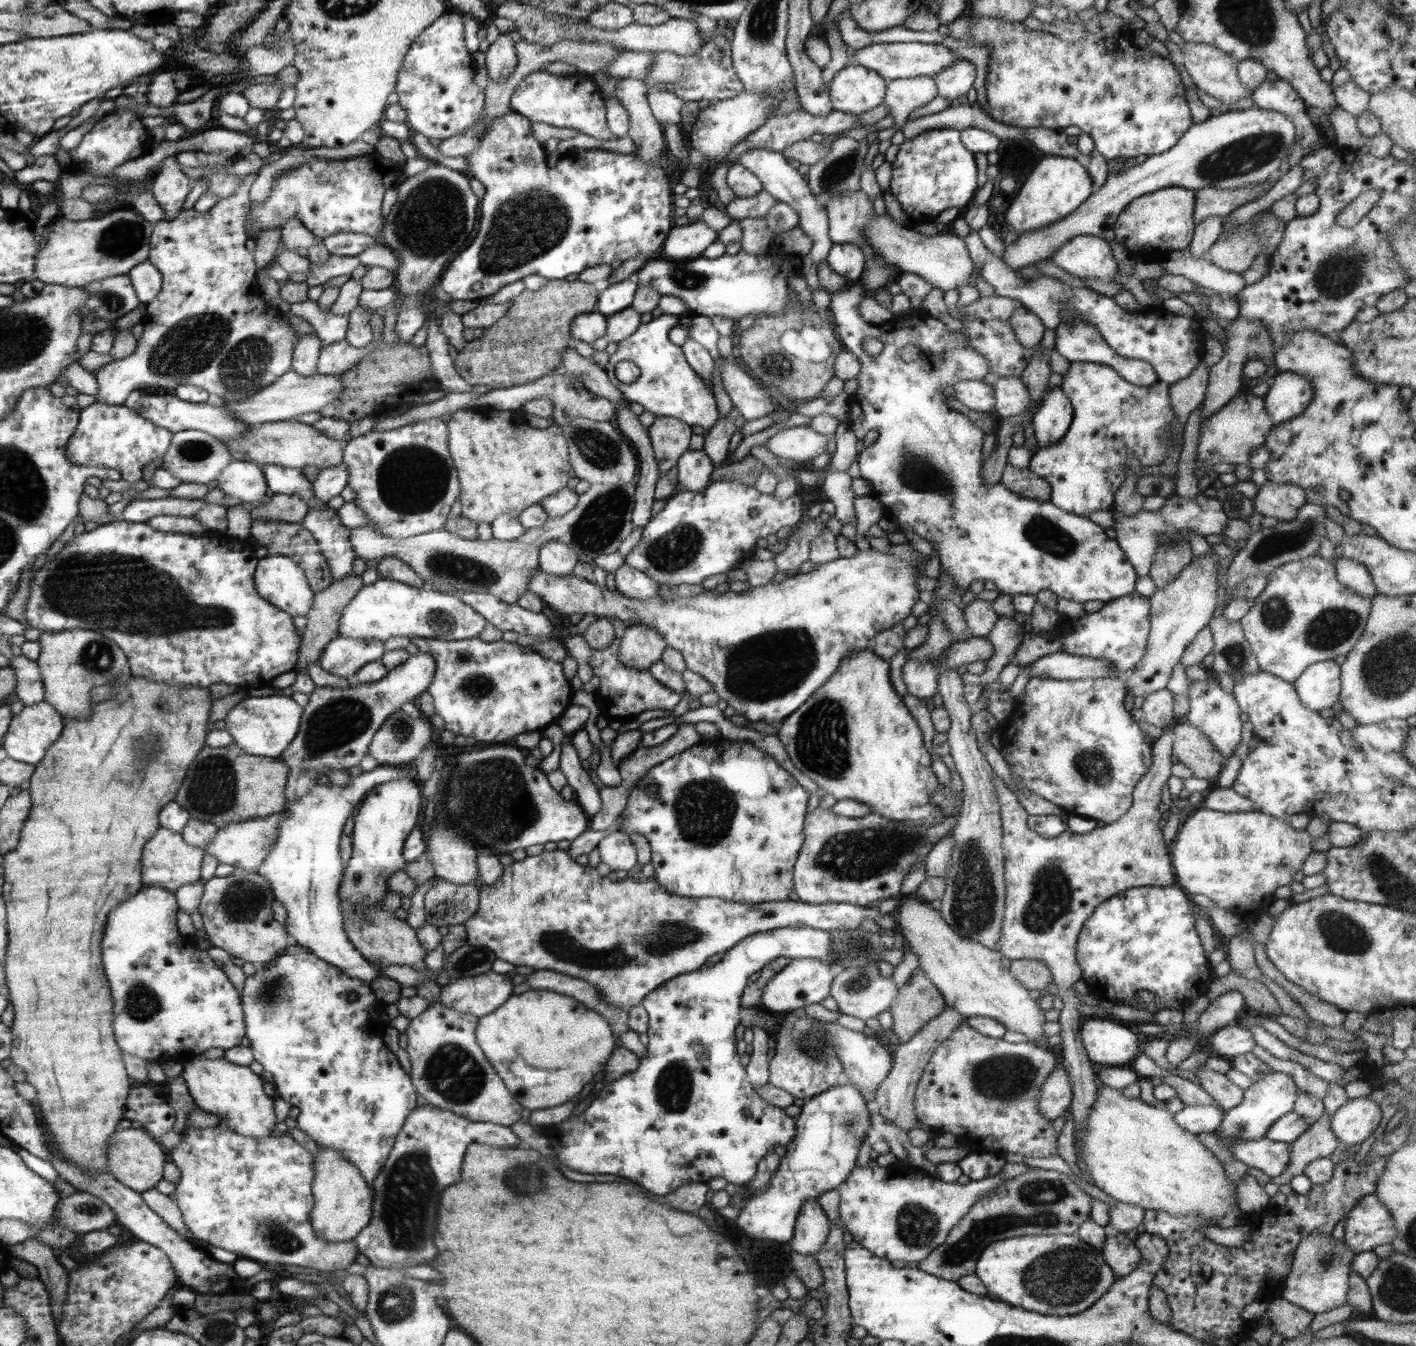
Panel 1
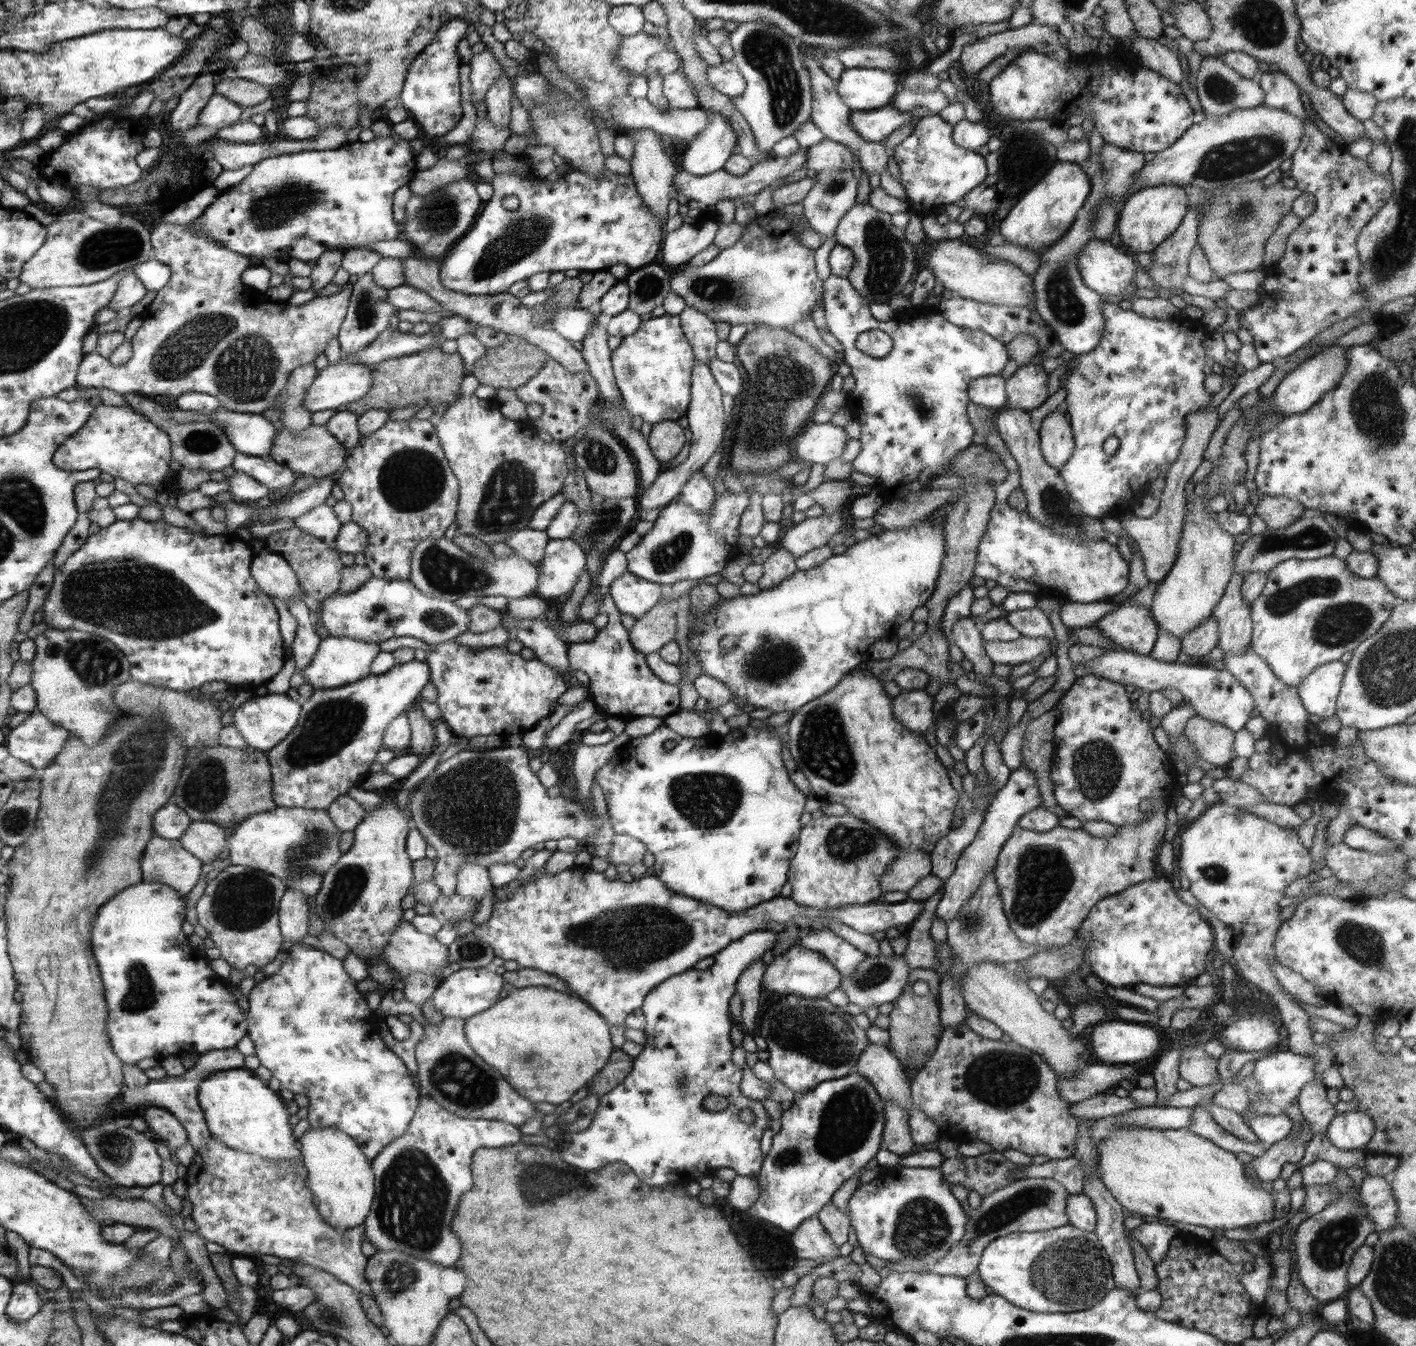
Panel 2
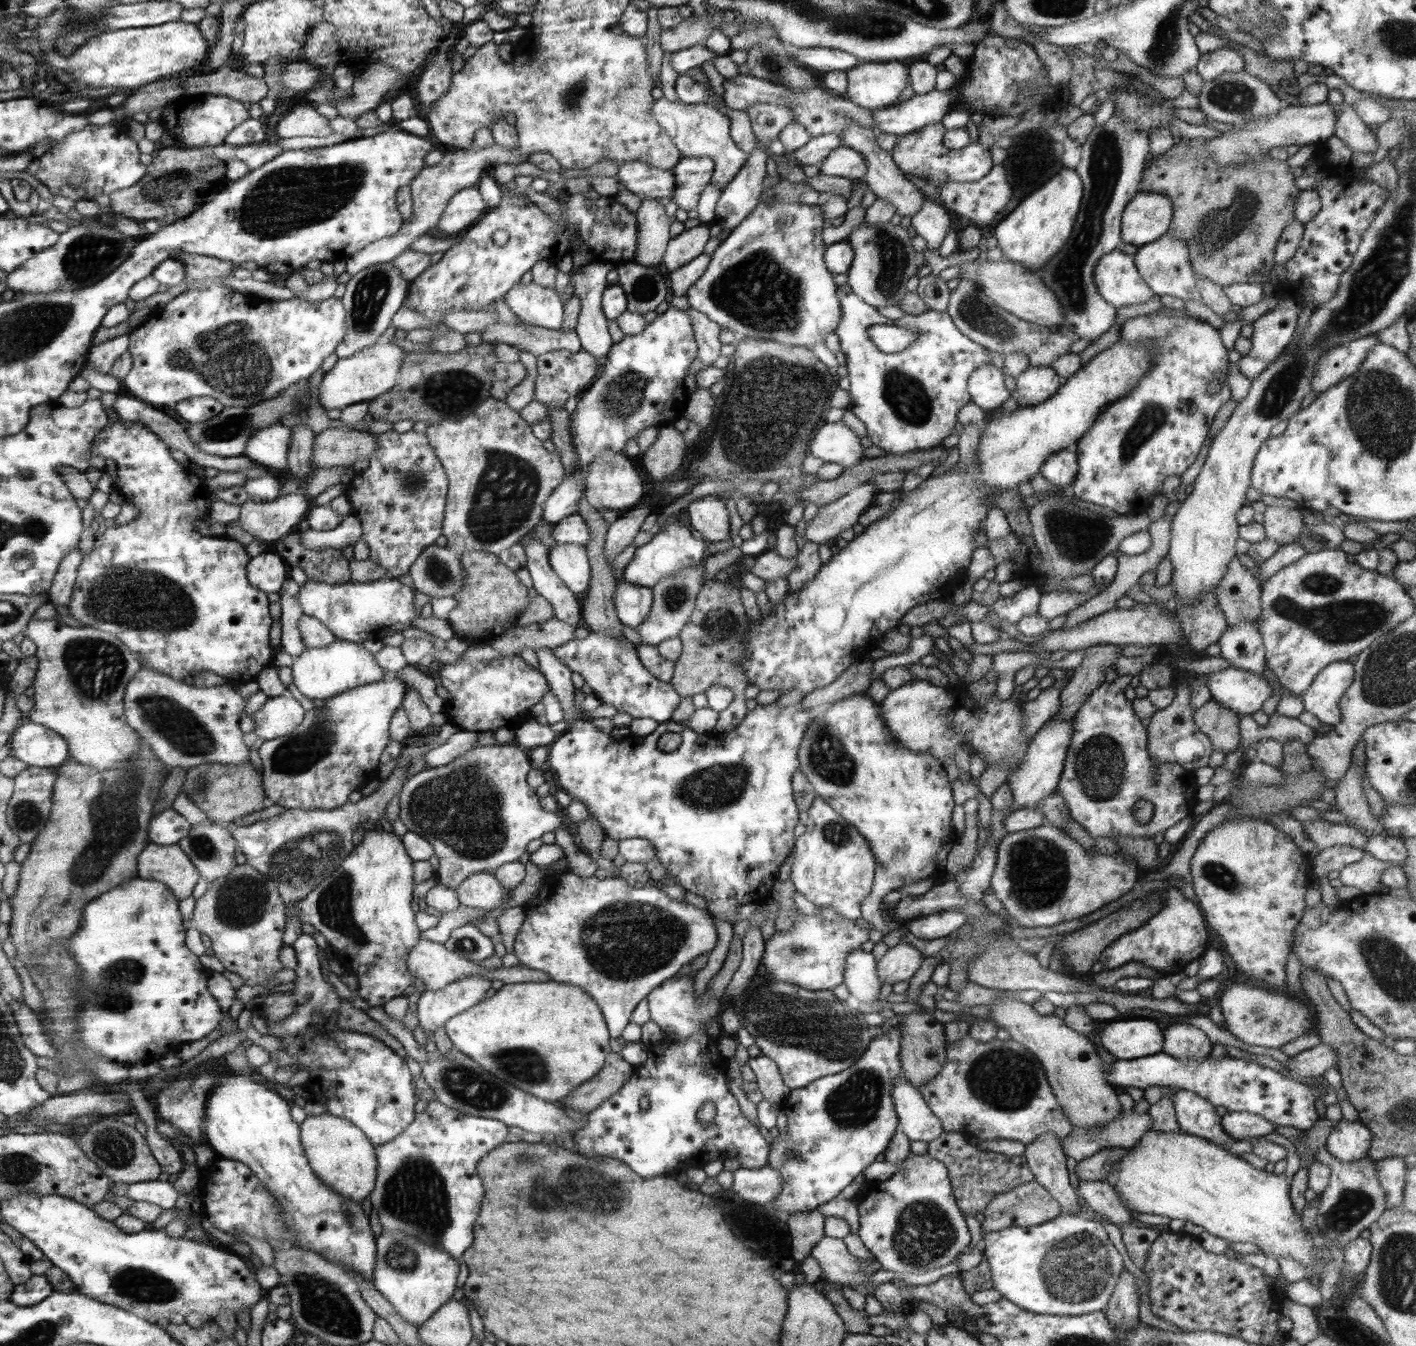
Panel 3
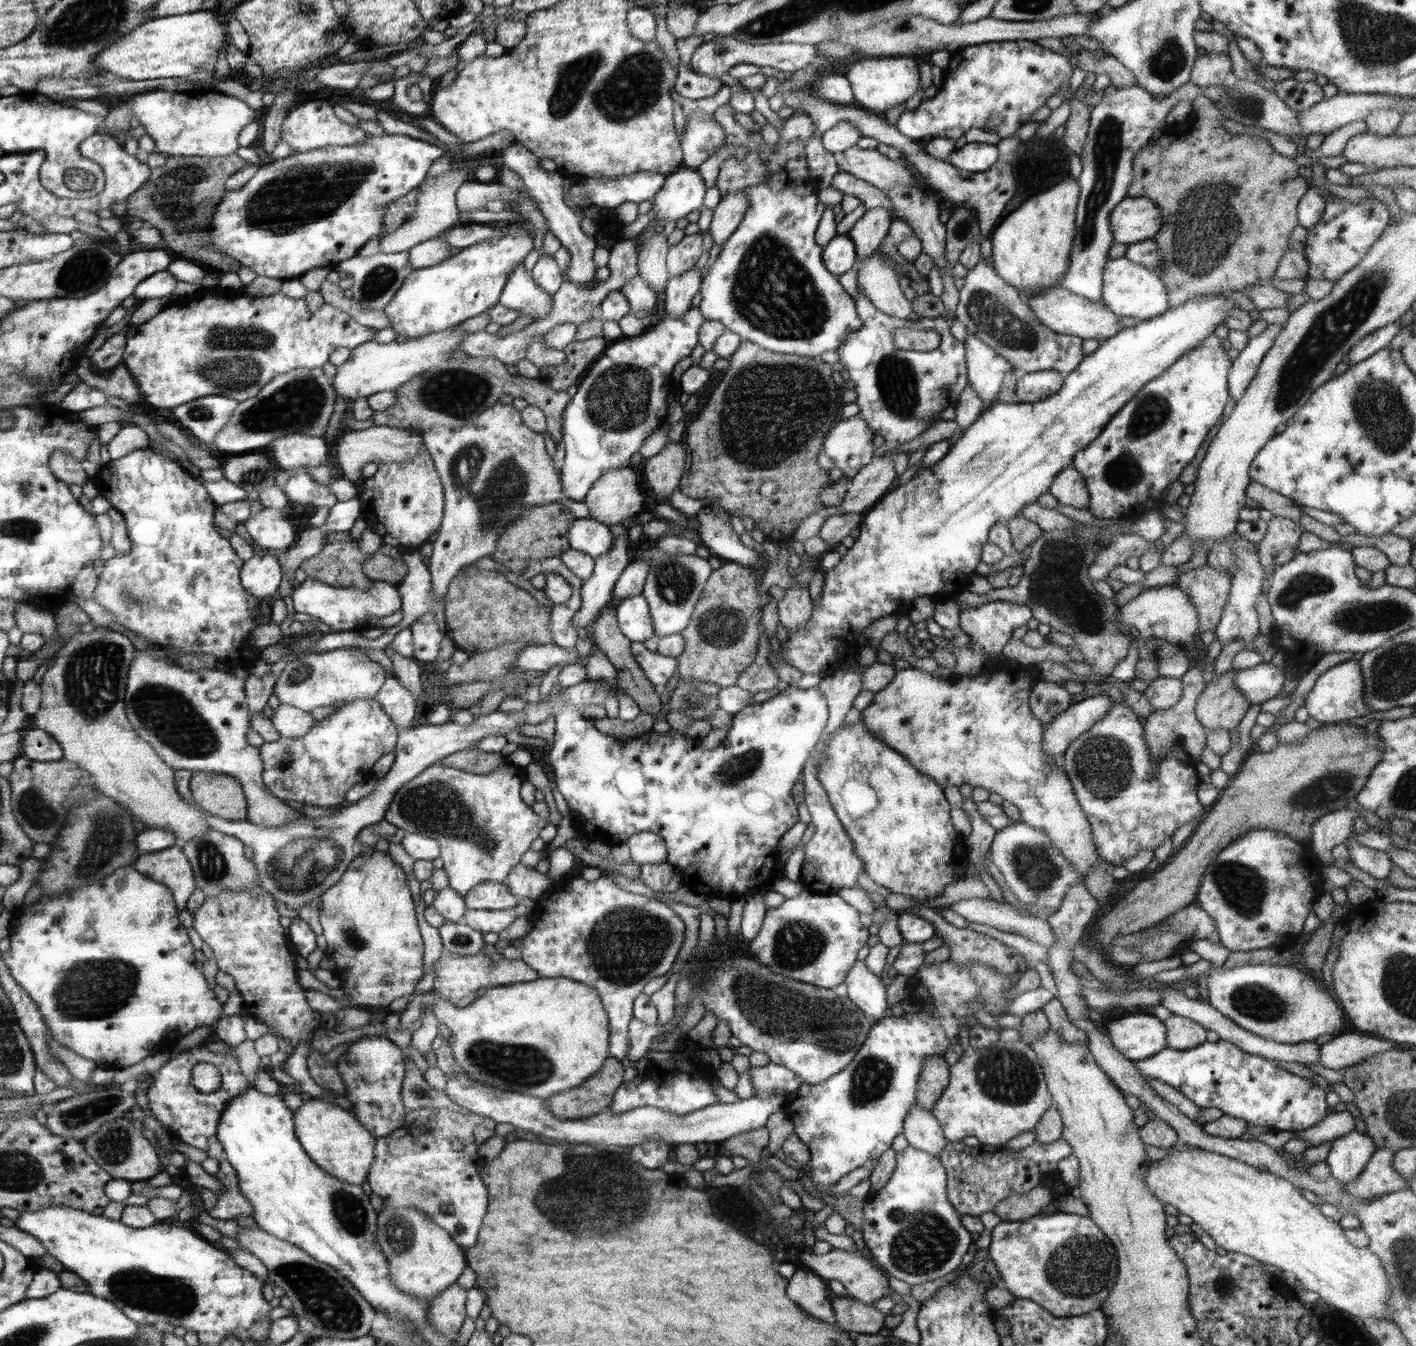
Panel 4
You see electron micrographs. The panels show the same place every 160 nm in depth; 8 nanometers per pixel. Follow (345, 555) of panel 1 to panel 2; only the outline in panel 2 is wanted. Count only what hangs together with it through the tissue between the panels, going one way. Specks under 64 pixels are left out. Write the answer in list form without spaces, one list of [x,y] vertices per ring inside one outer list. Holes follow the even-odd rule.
[[[324,503],[294,520],[296,527],[304,529],[335,548],[334,541],[341,527],[335,508]]]

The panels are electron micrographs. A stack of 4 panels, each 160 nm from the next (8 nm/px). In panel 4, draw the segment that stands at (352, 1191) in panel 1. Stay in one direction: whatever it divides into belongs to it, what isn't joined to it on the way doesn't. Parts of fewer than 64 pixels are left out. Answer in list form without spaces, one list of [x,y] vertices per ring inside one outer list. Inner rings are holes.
[[[304,1097],[303,1103],[294,1112],[296,1134],[302,1148],[317,1165],[330,1173],[330,1176],[338,1177],[338,1180],[348,1184],[361,1186],[367,1180],[376,1159],[377,1138],[353,1113],[332,1104],[326,1097],[323,1099]]]

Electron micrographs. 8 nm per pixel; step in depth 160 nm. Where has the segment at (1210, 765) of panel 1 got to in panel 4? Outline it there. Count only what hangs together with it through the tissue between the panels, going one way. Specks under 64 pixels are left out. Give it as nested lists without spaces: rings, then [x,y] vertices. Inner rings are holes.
[[[1230,668],[1228,672],[1217,676],[1209,682],[1198,698],[1195,713],[1206,730],[1238,727],[1251,704],[1242,696],[1242,692],[1234,686],[1238,672]]]

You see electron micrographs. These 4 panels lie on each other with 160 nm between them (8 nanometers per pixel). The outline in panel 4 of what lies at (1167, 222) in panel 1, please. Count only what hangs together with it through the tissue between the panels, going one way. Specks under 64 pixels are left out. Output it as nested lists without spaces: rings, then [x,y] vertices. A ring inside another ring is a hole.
[[[1126,197],[1110,214],[1110,227],[1115,242],[1134,244],[1153,236],[1162,228],[1158,205],[1146,197]]]

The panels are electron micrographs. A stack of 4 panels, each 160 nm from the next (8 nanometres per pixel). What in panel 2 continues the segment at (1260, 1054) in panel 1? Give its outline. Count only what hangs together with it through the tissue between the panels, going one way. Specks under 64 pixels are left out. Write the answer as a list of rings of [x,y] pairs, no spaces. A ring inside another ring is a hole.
[[[1315,1080],[1308,1082],[1298,1096],[1298,1106],[1303,1118],[1308,1120],[1310,1131],[1314,1135],[1322,1134],[1337,1114],[1335,1106],[1327,1100],[1328,1087]]]

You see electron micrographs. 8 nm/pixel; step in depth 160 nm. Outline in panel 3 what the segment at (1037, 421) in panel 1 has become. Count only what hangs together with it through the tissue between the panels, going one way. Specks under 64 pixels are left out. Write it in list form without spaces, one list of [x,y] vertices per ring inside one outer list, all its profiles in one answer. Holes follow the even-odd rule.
[[[1076,443],[1069,448],[1063,448],[1057,454],[1051,454],[1041,466],[1041,474],[1053,486],[1069,488],[1077,475]]]

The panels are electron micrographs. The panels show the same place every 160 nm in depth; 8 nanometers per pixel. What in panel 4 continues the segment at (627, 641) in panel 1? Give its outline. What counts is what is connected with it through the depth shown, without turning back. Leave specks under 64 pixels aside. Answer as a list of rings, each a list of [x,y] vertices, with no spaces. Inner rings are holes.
[[[656,540],[643,546],[644,549],[640,547],[633,552],[633,558],[651,556],[647,579],[641,593],[649,606],[654,636],[664,638],[670,634],[681,634],[692,622],[696,604],[704,594],[704,584],[707,584],[706,580],[713,574],[712,566],[708,564],[708,559],[690,556],[690,553],[665,553],[656,546]]]

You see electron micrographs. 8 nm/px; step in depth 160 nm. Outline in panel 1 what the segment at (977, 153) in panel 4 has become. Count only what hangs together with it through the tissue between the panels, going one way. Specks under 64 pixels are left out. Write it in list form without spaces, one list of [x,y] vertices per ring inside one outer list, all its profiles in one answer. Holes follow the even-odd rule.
[[[941,128],[930,129],[912,140],[906,140],[898,150],[892,164],[892,179],[887,190],[896,197],[902,211],[912,223],[928,224],[935,222],[940,213],[948,208],[964,210],[978,192],[978,168],[975,153],[970,152],[961,142],[961,131]]]

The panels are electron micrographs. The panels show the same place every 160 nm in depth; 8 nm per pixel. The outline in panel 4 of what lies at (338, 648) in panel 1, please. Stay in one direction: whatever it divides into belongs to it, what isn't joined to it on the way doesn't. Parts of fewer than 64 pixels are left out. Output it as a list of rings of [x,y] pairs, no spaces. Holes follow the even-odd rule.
[[[342,648],[324,652],[310,653],[302,660],[292,660],[280,671],[274,686],[274,695],[281,704],[295,706],[306,712],[320,706],[335,705],[336,702],[354,702],[370,699],[386,681],[387,672],[364,652],[354,648]]]

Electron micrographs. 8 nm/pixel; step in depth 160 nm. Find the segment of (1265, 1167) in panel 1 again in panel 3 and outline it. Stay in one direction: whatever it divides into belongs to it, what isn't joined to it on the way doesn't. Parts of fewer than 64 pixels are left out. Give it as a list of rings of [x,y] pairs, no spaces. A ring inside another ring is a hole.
[[[1180,1090],[1172,1093],[1176,1122],[1180,1130],[1204,1138],[1216,1145],[1230,1146],[1232,1139],[1222,1129],[1220,1114],[1216,1108],[1194,1092]]]

